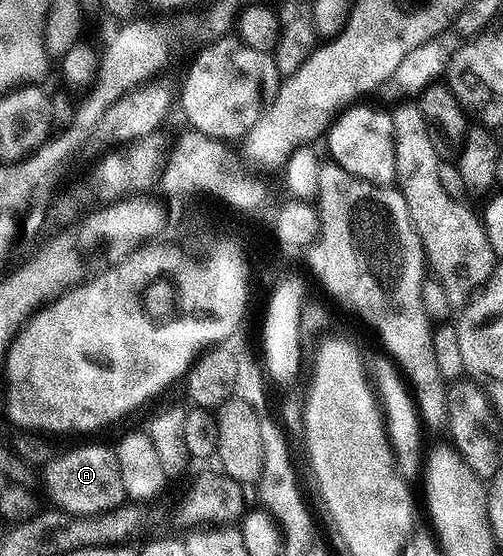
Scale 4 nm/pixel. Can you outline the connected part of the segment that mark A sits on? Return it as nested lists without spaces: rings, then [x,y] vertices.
[[[109,444],[80,445],[45,464],[46,487],[59,510],[73,515],[95,515],[125,502],[122,469],[118,469],[116,450]]]

